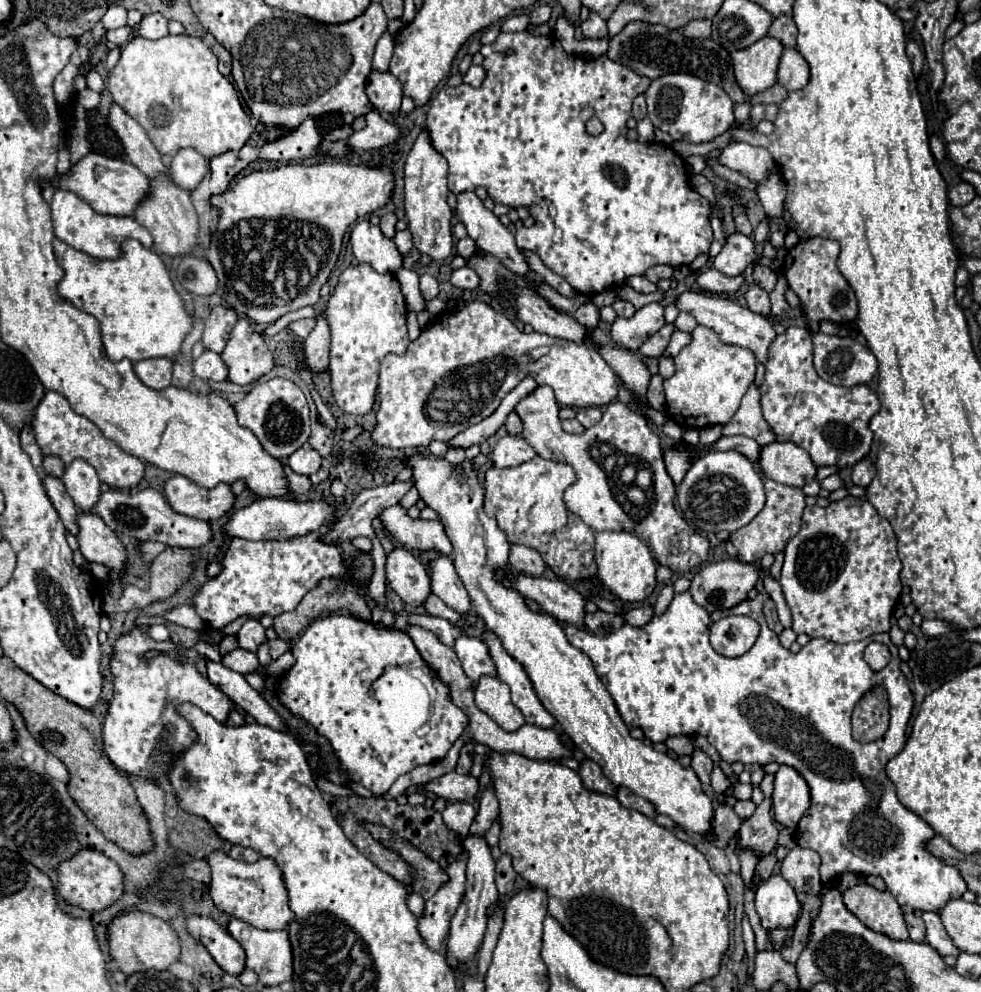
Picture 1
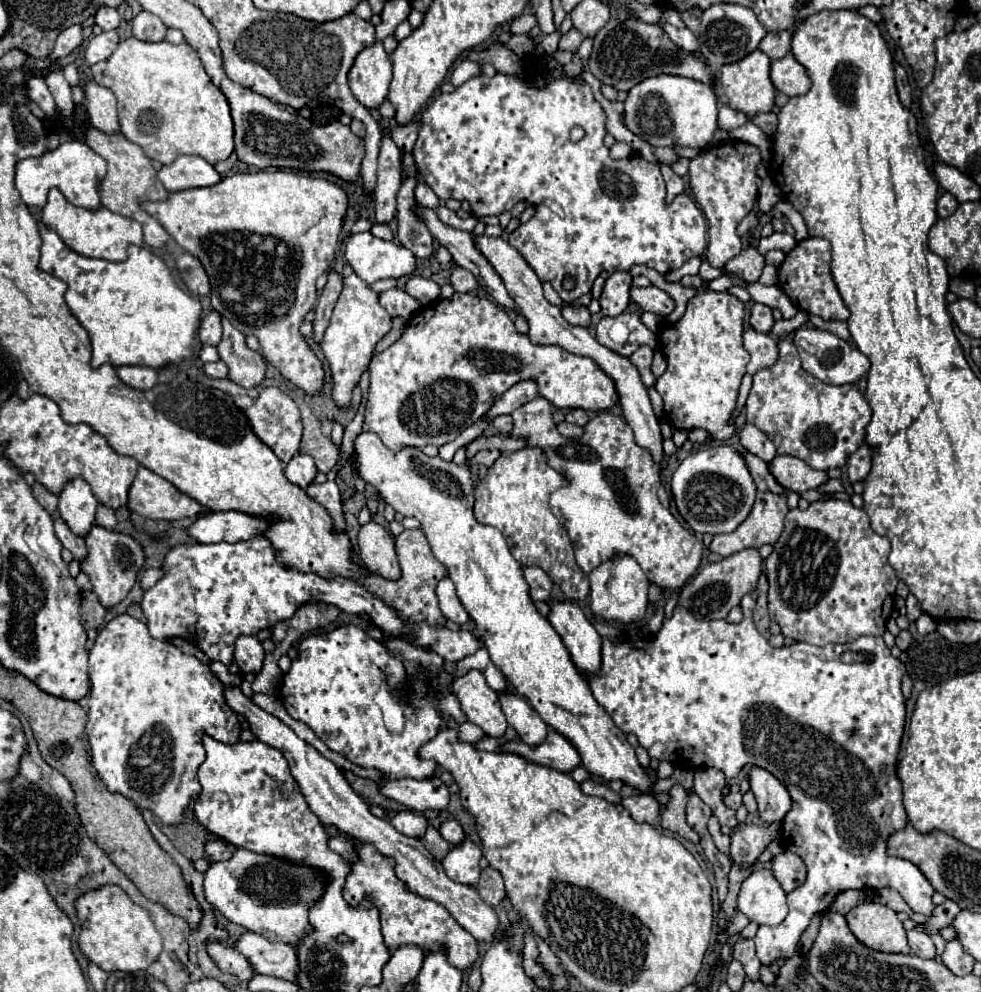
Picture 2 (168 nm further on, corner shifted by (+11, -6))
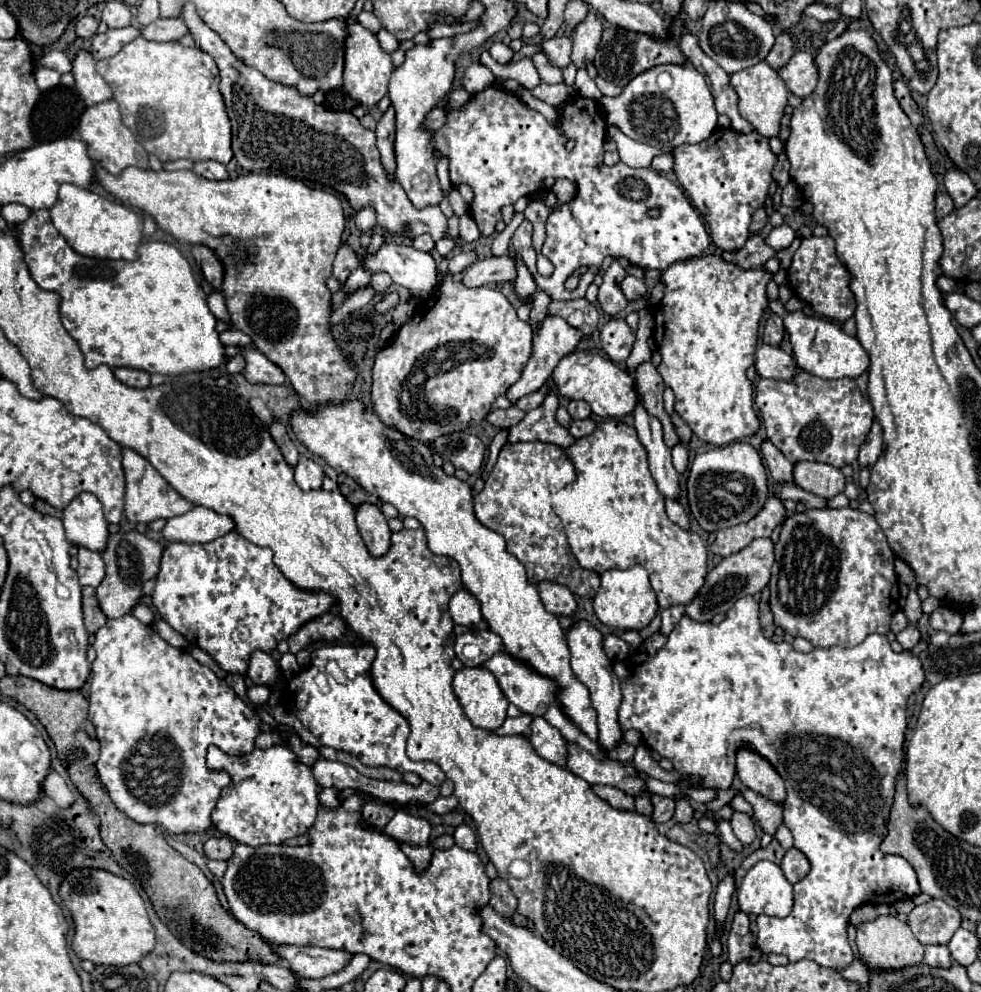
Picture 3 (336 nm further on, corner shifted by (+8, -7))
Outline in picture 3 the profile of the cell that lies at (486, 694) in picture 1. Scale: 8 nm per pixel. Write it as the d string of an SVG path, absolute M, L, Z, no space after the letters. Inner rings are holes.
M463 667L453 679L453 691L475 727L497 729L507 717L507 697L485 667Z

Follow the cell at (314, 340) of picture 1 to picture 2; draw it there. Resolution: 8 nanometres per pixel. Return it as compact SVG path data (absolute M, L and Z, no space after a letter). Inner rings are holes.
M334 270L328 274L328 282L318 298L318 304L316 304L316 318L312 322L314 326L314 342L322 342L322 336L324 336L324 330L328 328L328 322L330 322L330 316L332 316L332 310L334 310L334 304L340 296L340 290L342 290L342 276L336 274Z

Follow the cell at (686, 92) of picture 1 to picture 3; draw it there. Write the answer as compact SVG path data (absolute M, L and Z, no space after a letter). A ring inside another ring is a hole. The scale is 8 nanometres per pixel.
M691 63L685 65L659 65L643 71L643 75L637 75L623 87L621 95L617 97L601 97L599 107L603 111L603 117L609 125L617 125L627 137L653 145L657 149L661 147L677 147L683 143L699 143L707 139L715 127L717 127L717 111L713 107L711 91L699 71L691 67ZM661 73L669 73L671 85L661 87L657 83L657 77Z

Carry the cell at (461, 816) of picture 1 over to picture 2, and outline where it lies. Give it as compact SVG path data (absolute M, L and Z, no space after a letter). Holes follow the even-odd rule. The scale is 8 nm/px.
M454 818L444 820L444 822L440 824L438 832L442 834L442 838L444 838L450 846L456 846L456 844L464 838L464 830L462 830L460 822L458 822L458 820L454 820Z

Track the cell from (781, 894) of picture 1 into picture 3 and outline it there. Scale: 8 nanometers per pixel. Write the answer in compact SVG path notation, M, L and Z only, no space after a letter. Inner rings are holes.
M771 861L755 863L747 871L747 875L739 887L739 909L749 915L765 913L771 917L787 917L791 913L791 907L793 907L793 885L785 879L781 867Z

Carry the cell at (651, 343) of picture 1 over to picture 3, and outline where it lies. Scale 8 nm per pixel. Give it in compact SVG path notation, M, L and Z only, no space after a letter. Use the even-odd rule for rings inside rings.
M643 363L637 367L635 371L635 381L637 381L637 391L641 395L641 405L647 409L649 415L655 415L661 425L663 425L663 441L667 447L679 445L681 439L677 437L673 423L667 415L667 411L663 409L663 377L659 375L659 371L653 367L653 363Z

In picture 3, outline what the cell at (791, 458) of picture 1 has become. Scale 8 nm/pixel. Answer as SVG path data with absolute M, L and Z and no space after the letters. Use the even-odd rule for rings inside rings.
M801 461L795 465L795 485L825 499L833 499L845 489L845 475L841 469L817 461Z

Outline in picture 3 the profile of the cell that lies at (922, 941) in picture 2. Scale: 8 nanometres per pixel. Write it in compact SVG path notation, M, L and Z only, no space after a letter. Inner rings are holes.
M927 945L925 947L925 963L929 967L943 967L943 969L951 967L953 959L951 959L947 945Z

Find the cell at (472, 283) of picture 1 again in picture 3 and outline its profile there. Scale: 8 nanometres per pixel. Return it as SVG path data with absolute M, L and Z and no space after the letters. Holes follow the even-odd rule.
M489 257L473 263L463 271L463 283L467 287L483 287L503 281L513 281L517 275L513 257Z

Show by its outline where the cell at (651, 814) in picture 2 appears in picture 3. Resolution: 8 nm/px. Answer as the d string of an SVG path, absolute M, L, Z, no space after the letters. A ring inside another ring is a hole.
M653 795L651 803L653 803L653 821L655 823L665 823L673 817L673 813L675 813L675 799L673 797Z

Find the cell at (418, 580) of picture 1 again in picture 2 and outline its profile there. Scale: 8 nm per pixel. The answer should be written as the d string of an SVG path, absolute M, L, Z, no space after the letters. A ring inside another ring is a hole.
M368 522L366 526L362 526L358 534L358 548L360 560L372 574L388 580L400 578L400 564L396 558L394 538L384 526L376 522Z

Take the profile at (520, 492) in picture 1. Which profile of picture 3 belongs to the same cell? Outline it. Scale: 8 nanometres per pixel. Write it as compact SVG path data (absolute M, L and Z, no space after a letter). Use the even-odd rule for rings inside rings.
M541 441L505 443L503 449L499 451L499 459L497 459L489 479L485 481L483 491L473 497L475 515L485 527L489 527L489 529L493 529L493 531L497 531L499 535L505 537L507 551L523 563L523 567L527 569L527 581L531 585L537 585L541 581L553 581L553 583L569 587L569 591L575 593L577 597L591 597L593 599L599 591L599 575L595 571L583 569L577 563L575 555L569 549L565 529L561 527L563 523L551 507L551 495L557 493L559 489L563 489L565 485L573 483L573 481L575 481L575 467L573 467L571 459L565 455L565 449L561 449L559 445L541 443Z

